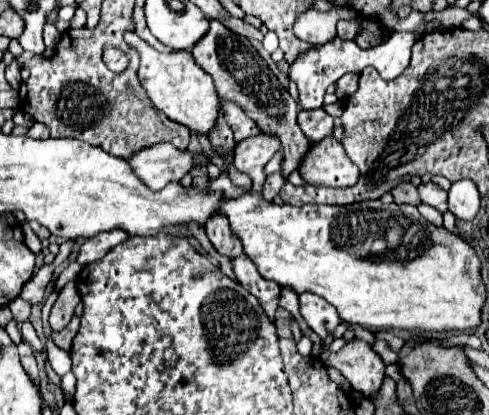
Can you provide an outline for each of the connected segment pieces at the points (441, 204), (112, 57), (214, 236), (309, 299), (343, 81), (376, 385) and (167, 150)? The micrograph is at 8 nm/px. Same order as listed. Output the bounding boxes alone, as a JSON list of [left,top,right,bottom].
[[418,182,448,214],[104,46,128,72],[206,216,242,258],[300,292,340,340],[336,74,358,98],[320,340,384,398],[130,142,196,190]]

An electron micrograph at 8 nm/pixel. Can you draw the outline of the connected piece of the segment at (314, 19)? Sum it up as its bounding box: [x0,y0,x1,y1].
[294,6,358,46]

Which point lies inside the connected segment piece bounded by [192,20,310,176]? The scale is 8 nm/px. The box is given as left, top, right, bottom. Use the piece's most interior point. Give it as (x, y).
(240, 74)

